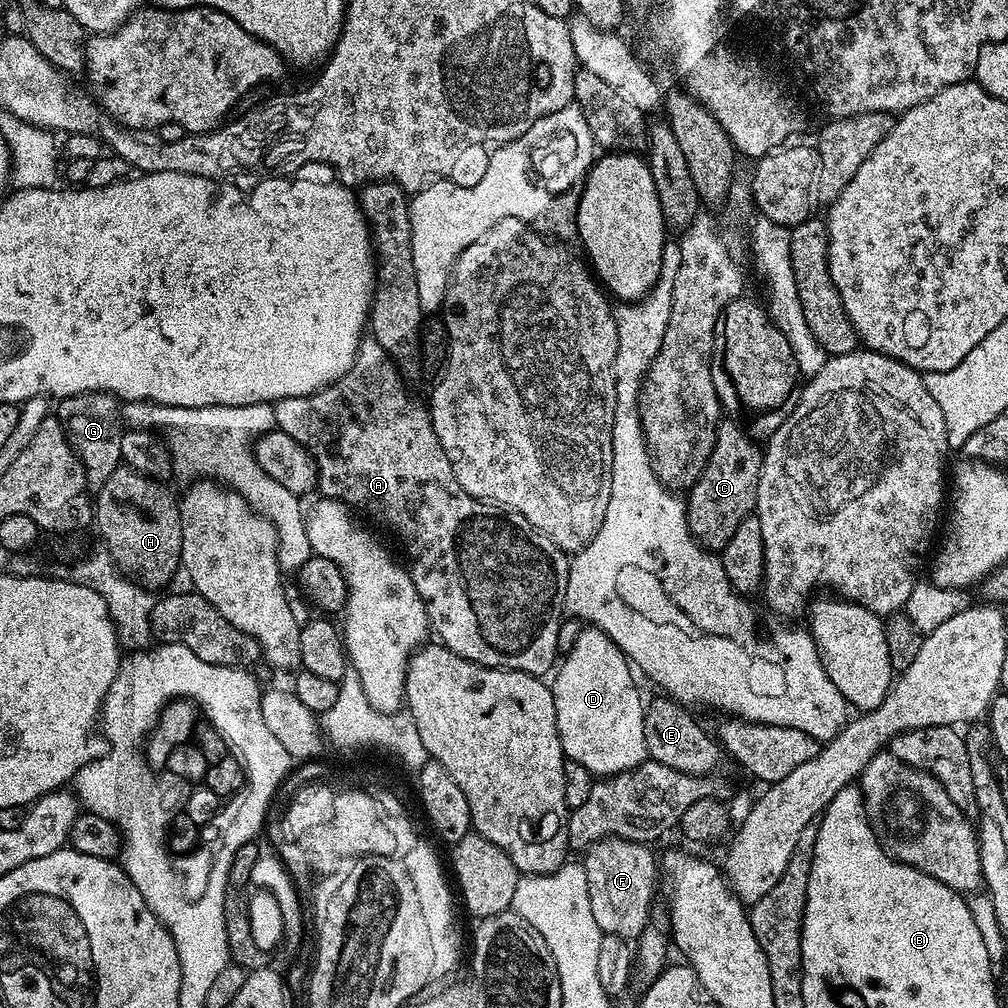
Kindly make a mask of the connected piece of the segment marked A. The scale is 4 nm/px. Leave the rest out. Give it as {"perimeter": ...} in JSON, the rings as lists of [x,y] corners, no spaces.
{"perimeter":[[[361,339],[360,348],[356,351],[356,359],[352,361],[350,370],[346,374],[342,374],[342,378],[338,378],[327,388],[321,388],[319,392],[309,393],[308,396],[295,396],[275,401],[276,428],[290,434],[290,438],[294,438],[294,442],[298,442],[308,449],[316,462],[319,491],[324,491],[321,493],[327,499],[343,500],[353,510],[359,510],[361,513],[363,513],[362,511],[369,512],[370,515],[385,520],[404,539],[404,544],[408,547],[408,556],[412,559],[412,564],[410,563],[412,581],[424,603],[431,631],[435,635],[436,632],[440,635],[437,636],[439,643],[454,654],[487,668],[509,668],[531,676],[547,677],[547,672],[549,671],[549,675],[553,671],[558,660],[556,647],[562,643],[560,628],[562,617],[565,615],[564,595],[568,581],[569,557],[549,536],[543,536],[534,525],[526,522],[526,518],[522,514],[505,510],[486,500],[475,500],[473,496],[466,494],[466,490],[462,490],[462,486],[458,486],[458,478],[454,478],[454,470],[446,458],[446,450],[442,450],[442,442],[438,442],[438,434],[434,434],[429,409],[425,405],[423,408],[418,401],[411,400],[408,397],[408,388],[404,384],[407,384],[405,377],[400,375],[399,368],[386,354],[386,350],[382,350],[382,346],[378,346],[376,340]]]}

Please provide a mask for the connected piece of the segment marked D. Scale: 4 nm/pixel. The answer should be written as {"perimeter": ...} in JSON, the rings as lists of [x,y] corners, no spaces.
{"perimeter":[[[581,627],[570,645],[568,657],[565,660],[563,657],[555,669],[556,681],[550,684],[565,757],[582,762],[596,778],[613,776],[638,766],[649,759],[649,754],[644,737],[646,704],[643,699],[640,701],[640,692],[632,677],[633,665],[600,628]]]}

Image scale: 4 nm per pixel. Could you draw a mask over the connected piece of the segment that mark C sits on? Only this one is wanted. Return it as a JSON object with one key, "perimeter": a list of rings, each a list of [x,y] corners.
{"perimeter":[[[721,423],[708,464],[686,496],[688,528],[701,548],[719,553],[738,530],[738,522],[755,513],[763,461],[761,445],[739,423]]]}

